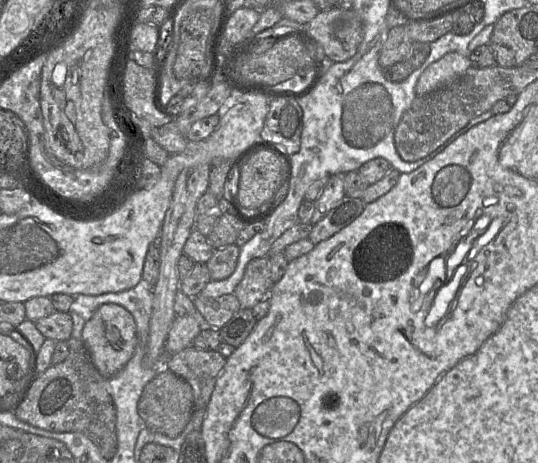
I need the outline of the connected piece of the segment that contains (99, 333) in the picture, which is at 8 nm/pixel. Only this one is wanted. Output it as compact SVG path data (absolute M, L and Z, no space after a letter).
M103 304L85 322L82 341L91 361L106 380L118 374L134 355L137 346L137 327L132 314L117 304Z

